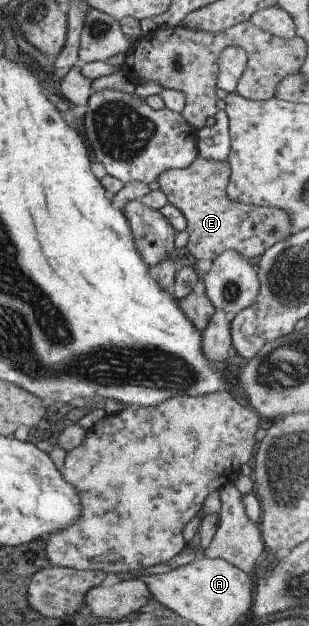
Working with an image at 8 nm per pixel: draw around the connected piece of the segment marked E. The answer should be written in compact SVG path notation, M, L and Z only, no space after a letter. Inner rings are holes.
M197 156L184 169L163 171L157 178L158 189L186 218L188 241L186 248L195 260L213 260L224 250L234 250L242 257L257 258L272 244L288 237L292 232L289 218L273 207L231 202L226 195L230 168L227 162L208 161Z

